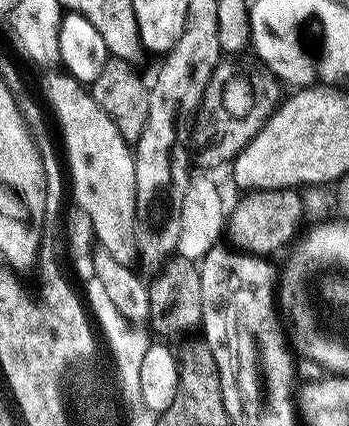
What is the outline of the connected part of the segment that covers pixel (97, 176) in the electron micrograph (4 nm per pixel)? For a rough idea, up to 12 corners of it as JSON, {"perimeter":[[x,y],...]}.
{"perimeter":[[47,71],[73,203],[136,260],[135,153],[87,85]]}

